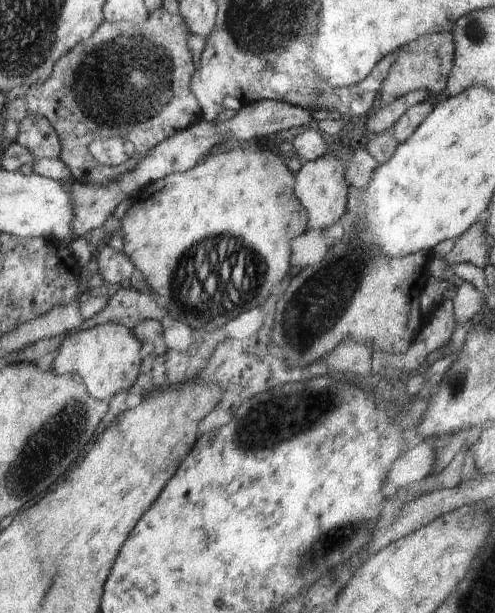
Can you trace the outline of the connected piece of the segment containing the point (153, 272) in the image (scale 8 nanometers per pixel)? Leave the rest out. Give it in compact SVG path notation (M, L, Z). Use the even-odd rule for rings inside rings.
M271 145L261 151L250 151L242 149L234 149L228 151L228 153L212 152L210 157L206 161L202 161L200 165L196 165L194 169L190 169L184 173L168 173L161 179L150 183L147 187L144 187L135 198L133 198L128 211L124 213L124 217L121 220L121 232L124 239L124 255L132 261L132 265L137 270L140 270L146 281L148 281L149 289L158 293L160 297L164 297L164 309L168 309L172 313L172 317L180 322L184 322L184 317L192 315L192 317L202 317L202 319L210 319L210 323L214 325L214 329L222 328L225 323L234 319L236 315L249 311L258 305L262 305L264 299L268 297L272 285L276 281L282 281L286 277L286 271L291 269L290 257L292 257L292 249L290 249L290 243L300 235L303 235L306 231L306 223L308 217L306 211L302 209L300 201L296 199L294 195L294 173L288 169L284 161L285 156L280 153L276 146ZM232 281L234 289L242 295L238 295L238 301L232 305L232 309L228 309L228 295L224 295L224 283Z

